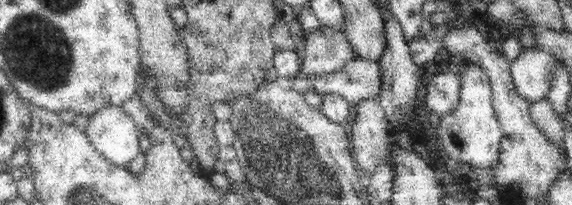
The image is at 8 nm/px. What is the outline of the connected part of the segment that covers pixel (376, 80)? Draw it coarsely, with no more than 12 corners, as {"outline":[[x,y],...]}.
{"outline":[[352,57],[336,73],[312,81],[296,75],[291,89],[336,94],[352,106],[378,98],[379,65]]}

